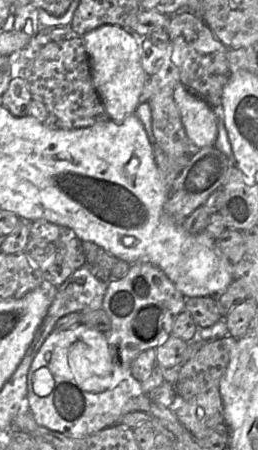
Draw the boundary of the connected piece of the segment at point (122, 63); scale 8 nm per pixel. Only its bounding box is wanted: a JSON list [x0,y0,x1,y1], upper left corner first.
[82,24,144,121]

